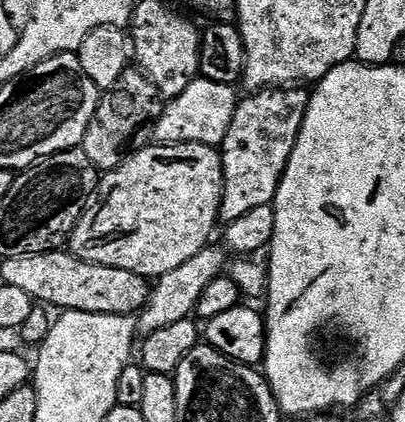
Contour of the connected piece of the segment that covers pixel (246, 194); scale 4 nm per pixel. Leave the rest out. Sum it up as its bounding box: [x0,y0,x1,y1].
[219,87,310,223]

